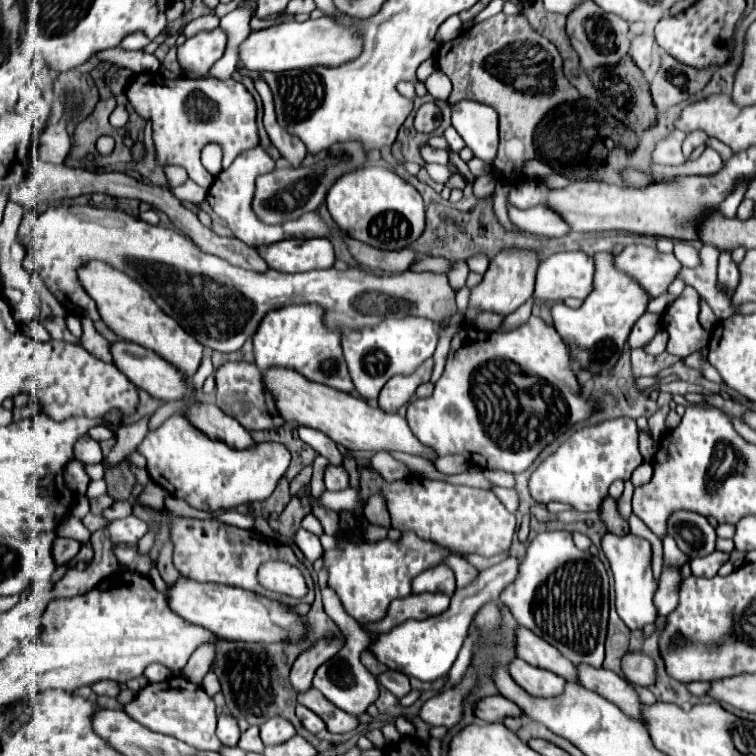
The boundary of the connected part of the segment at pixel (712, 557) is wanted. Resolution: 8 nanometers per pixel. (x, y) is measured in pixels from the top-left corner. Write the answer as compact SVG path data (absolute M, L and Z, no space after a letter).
M714 551L706 557L696 557L690 561L690 569L692 575L696 577L714 577L718 573L718 569L730 559L730 553L722 553L722 551Z

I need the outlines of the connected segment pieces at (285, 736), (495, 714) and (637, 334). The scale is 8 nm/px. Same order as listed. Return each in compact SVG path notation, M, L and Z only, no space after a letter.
M274 717L268 719L262 727L260 727L260 737L264 741L264 745L280 745L286 743L288 739L292 739L292 735L296 733L294 725L282 717Z
M494 695L476 701L474 715L486 723L492 723L492 721L502 721L502 717L520 717L522 711L502 695Z
M644 313L632 327L632 333L628 337L628 345L632 349L636 347L644 347L652 341L652 337L656 335L656 331L660 329L660 315L656 313Z

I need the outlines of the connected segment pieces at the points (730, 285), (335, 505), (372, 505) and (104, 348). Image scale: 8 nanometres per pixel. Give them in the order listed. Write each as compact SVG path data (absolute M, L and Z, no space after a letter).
M730 255L720 257L720 261L718 261L718 283L720 283L724 289L734 291L734 287L738 285L738 281L740 281L738 265L732 261Z
M352 487L344 489L344 491L326 491L322 495L320 503L334 511L354 511L356 517L362 515L362 507L358 503L358 493Z
M374 495L366 507L364 507L364 517L372 523L372 525L380 525L380 527L386 527L390 529L390 515L386 511L386 503L380 495Z
M82 317L82 337L80 337L78 345L84 347L88 353L92 353L96 359L110 361L110 357L104 357L104 355L108 355L108 345L110 343L100 333L96 333L94 323L88 317Z

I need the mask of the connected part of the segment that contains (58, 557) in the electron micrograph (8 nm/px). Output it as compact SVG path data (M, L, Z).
M56 537L52 555L54 555L56 565L64 565L64 563L72 561L78 551L80 551L80 541L76 541L76 539L66 539L66 537Z

